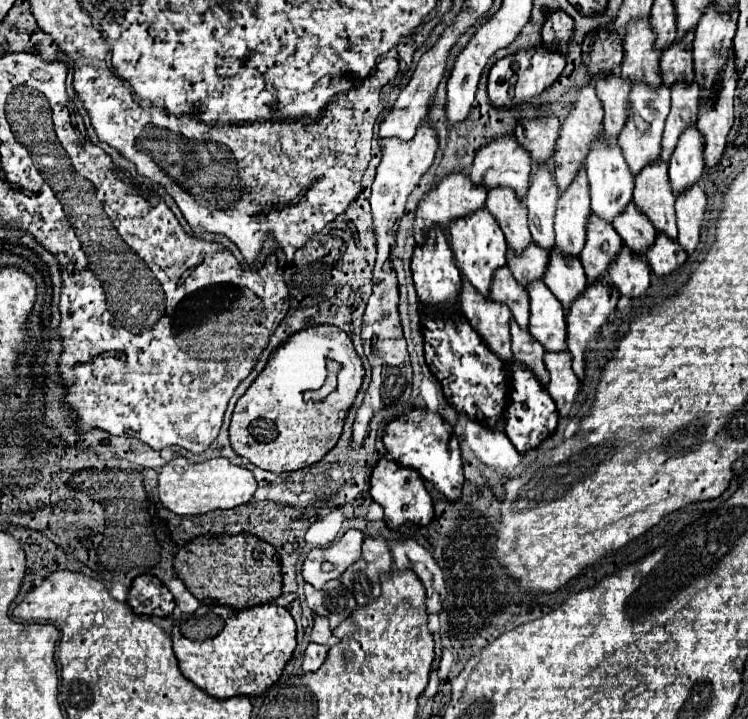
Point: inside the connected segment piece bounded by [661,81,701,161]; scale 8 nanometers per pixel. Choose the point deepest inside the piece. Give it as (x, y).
(684, 96)

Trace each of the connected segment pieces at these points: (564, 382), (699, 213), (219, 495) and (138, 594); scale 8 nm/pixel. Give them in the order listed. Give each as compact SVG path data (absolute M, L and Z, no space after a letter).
M567 349L553 353L553 351L545 351L545 367L551 373L551 381L547 385L549 395L553 397L559 415L567 417L575 399L575 393L579 389L579 379L571 369L571 355L567 355Z
M693 183L693 187L687 187L687 193L675 197L675 215L679 229L677 241L687 253L693 253L695 245L699 243L705 203L707 203L705 193L697 183Z
M175 457L159 471L159 499L165 509L177 515L201 515L215 509L233 509L245 505L253 499L257 481L245 467L231 465L229 459L209 459L201 463L191 463L183 457Z
M139 575L129 589L127 605L137 615L167 617L173 613L175 599L155 575Z

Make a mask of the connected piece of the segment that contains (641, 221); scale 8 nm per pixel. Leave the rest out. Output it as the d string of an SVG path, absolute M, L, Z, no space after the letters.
M631 203L631 207L627 207L627 211L619 215L619 219L615 219L613 227L621 235L623 243L635 253L643 253L657 235L651 221L635 207L635 203Z

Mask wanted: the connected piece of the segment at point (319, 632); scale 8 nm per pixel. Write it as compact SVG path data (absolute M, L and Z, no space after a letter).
M313 613L313 631L311 631L311 641L321 643L321 645L337 645L337 643L339 643L339 639L331 633L329 619L327 619L327 617L321 617L321 615L315 615L315 613Z

